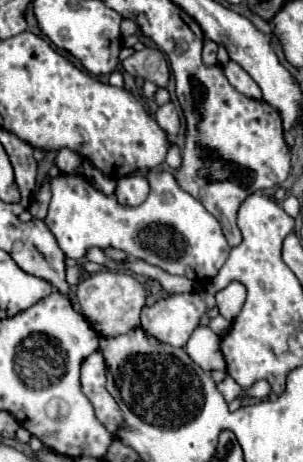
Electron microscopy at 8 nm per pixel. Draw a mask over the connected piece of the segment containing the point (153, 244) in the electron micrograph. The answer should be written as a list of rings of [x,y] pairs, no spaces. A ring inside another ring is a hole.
[[[143,170],[135,174],[143,174],[151,184],[151,192],[141,206],[119,204],[115,194],[105,196],[101,190],[91,186],[85,176],[79,174],[59,174],[55,180],[51,180],[53,196],[45,224],[57,238],[63,254],[67,258],[81,260],[89,246],[113,246],[137,260],[145,260],[163,268],[169,274],[187,278],[191,278],[191,274],[195,278],[213,278],[231,252],[219,222],[203,208],[197,198],[179,188],[171,172]]]

